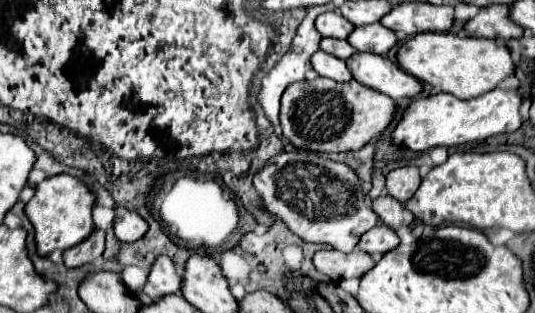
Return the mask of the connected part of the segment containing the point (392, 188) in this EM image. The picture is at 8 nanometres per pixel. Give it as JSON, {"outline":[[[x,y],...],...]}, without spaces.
{"outline":[[[404,166],[404,168],[396,168],[390,170],[386,174],[386,194],[390,194],[392,198],[396,198],[398,202],[406,202],[412,194],[414,188],[418,188],[420,184],[420,172],[416,166]]]}

